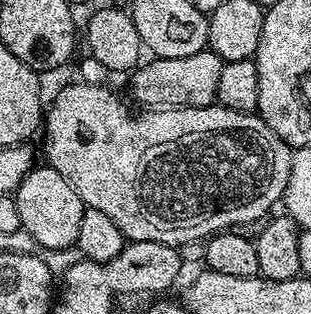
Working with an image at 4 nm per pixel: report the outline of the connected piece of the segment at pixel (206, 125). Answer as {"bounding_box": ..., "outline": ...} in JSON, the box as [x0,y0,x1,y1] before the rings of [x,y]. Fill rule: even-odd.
{"bounding_box":[41,82,292,246],"outline":[[[73,82],[74,84],[66,84],[58,93],[54,96],[54,101],[49,101],[48,107],[44,112],[44,131],[41,133],[42,136],[42,152],[46,155],[45,163],[49,167],[54,168],[59,174],[65,178],[72,186],[72,190],[76,190],[76,194],[80,194],[83,205],[91,208],[92,210],[100,210],[104,214],[108,214],[108,218],[112,218],[112,222],[116,222],[116,226],[120,226],[122,235],[126,237],[127,241],[131,240],[143,240],[144,242],[156,242],[157,244],[172,244],[179,246],[186,242],[189,242],[196,238],[207,239],[223,230],[234,230],[239,226],[238,224],[250,224],[253,220],[261,221],[263,217],[267,215],[266,211],[275,203],[276,205],[281,201],[282,195],[286,193],[286,187],[288,186],[288,174],[290,173],[290,167],[292,166],[292,149],[290,145],[283,142],[278,134],[270,129],[262,121],[261,116],[253,112],[237,112],[236,110],[228,110],[221,106],[211,106],[209,108],[147,108],[145,110],[135,110],[129,103],[122,104],[122,100],[117,96],[116,93],[110,89],[110,86],[106,84],[83,84],[81,82]]]}

